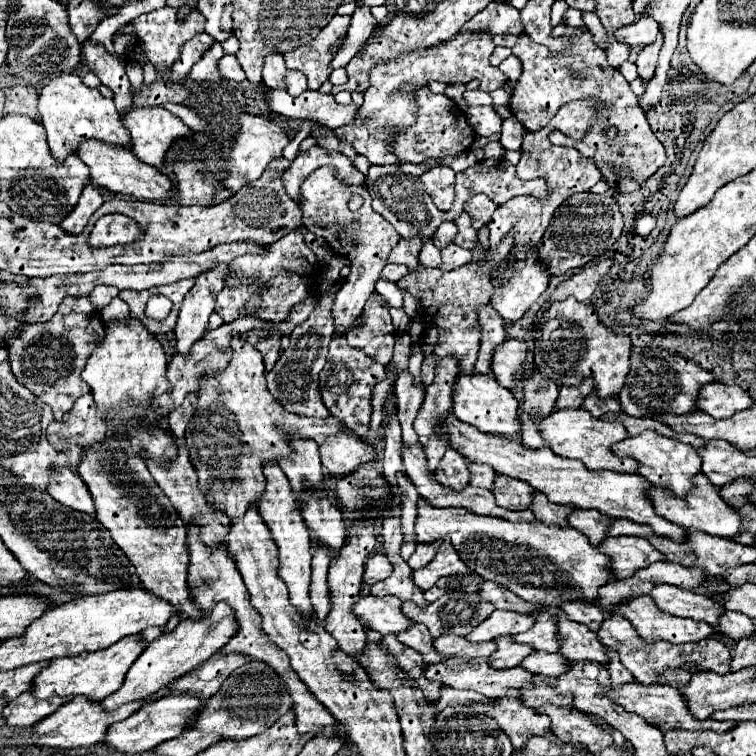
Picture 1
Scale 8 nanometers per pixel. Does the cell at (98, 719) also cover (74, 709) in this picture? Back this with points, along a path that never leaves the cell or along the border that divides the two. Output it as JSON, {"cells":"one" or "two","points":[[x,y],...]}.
{"cells":"one","points":[[84,704]]}

